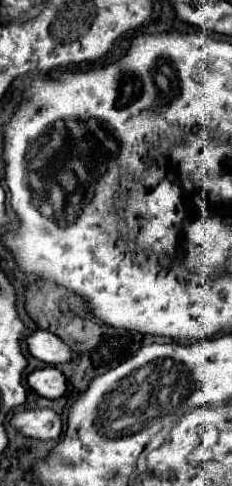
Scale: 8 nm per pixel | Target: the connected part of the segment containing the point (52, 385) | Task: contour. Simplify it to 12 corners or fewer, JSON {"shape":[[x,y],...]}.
{"shape":[[43,367],[27,375],[41,397],[57,399],[67,389],[63,373]]}

